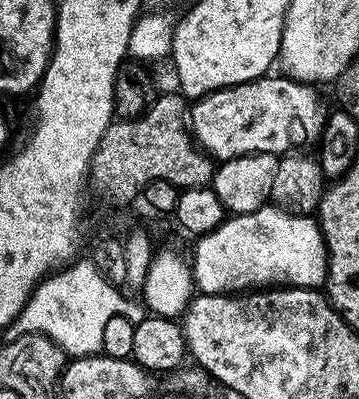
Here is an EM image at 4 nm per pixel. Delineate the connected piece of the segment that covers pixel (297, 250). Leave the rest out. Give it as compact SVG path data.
M266 206L248 212L242 216L236 214L230 215L223 223L213 232L208 232L207 235L200 237L196 241L197 244L193 248L193 256L191 255L191 267L193 269L193 282L198 293L207 296L220 296L222 294L241 294L246 290L261 290L266 286L288 286L291 288L316 288L320 289L325 282L325 265L327 257L325 254L325 240L321 237L321 225L312 215L294 216L293 213L285 211L283 208L276 206Z

